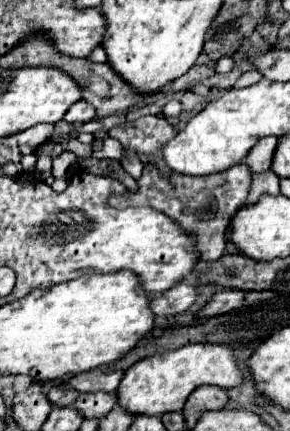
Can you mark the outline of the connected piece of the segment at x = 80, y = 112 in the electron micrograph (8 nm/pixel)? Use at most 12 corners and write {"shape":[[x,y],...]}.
{"shape":[[80,99],[64,119],[68,123],[88,123],[96,111]]}

